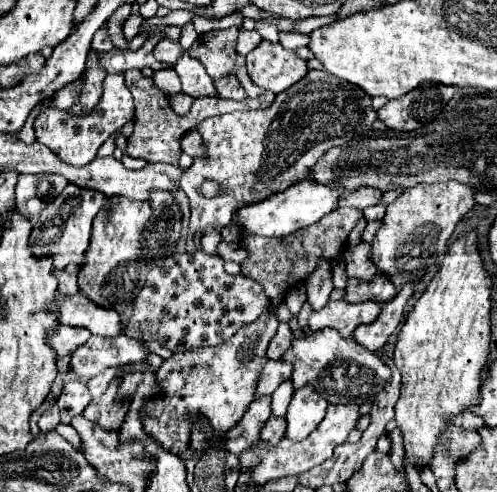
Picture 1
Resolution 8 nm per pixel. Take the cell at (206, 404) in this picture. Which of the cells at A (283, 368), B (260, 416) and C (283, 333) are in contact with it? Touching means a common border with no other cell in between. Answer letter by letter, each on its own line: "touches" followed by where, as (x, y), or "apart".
A: touches (260, 376)
B: touches (240, 417)
C: touches (270, 341)

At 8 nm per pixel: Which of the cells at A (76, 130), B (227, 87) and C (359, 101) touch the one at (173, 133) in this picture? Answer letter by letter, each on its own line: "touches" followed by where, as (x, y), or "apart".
A: touches (130, 94)
B: touches (230, 99)
C: touches (235, 111)

